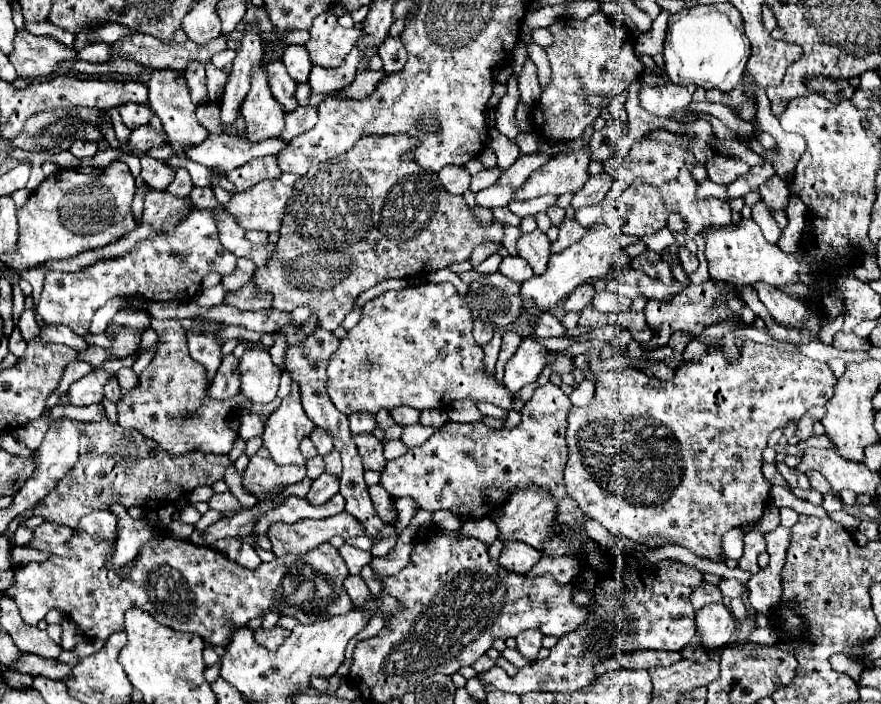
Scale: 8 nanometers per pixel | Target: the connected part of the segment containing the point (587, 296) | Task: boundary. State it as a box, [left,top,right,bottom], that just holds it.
[564,284,594,312]

